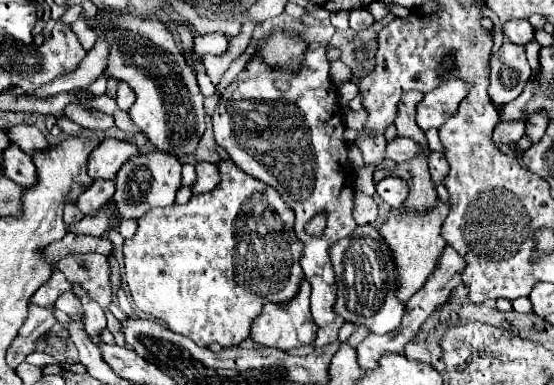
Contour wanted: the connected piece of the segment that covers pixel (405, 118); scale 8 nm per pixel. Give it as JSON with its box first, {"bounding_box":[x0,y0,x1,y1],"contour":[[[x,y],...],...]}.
{"bounding_box":[395,91,428,147],"contour":[[[407,91],[403,95],[403,99],[399,103],[399,115],[395,119],[395,127],[397,127],[397,135],[411,137],[411,139],[417,141],[422,147],[428,147],[425,132],[421,131],[417,127],[417,123],[415,123],[415,109],[417,109],[417,103],[423,97],[425,95],[417,93],[417,91]]]}

